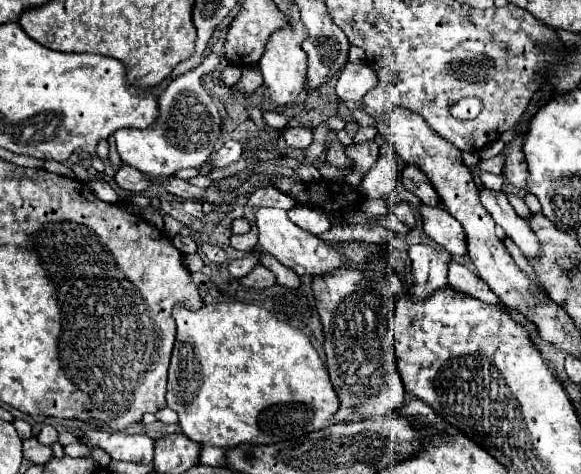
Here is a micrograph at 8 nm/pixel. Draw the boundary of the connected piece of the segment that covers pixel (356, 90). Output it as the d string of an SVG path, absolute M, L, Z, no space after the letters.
M348 62L336 80L336 94L340 100L360 102L362 96L376 86L376 82L376 72L368 64Z

